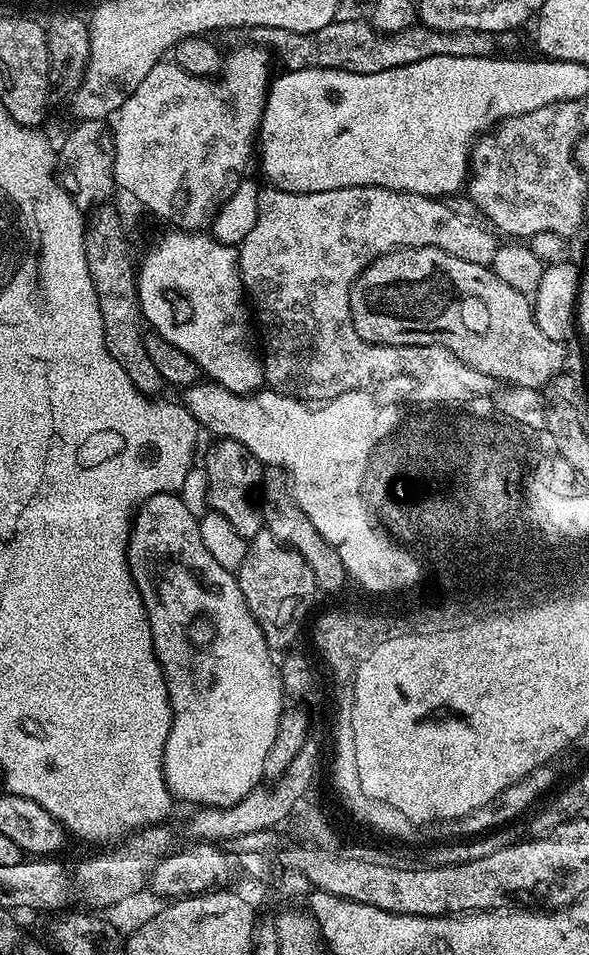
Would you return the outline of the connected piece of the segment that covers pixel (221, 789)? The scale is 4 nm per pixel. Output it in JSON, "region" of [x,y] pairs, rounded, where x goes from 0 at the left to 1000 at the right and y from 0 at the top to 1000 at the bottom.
{"region":[[[270,515],[233,531],[217,555],[217,596],[224,598],[224,607],[238,619],[244,638],[255,651],[258,671],[265,682],[265,692],[272,695],[272,703],[278,705],[278,714],[285,717],[285,733],[292,736],[292,759],[289,769],[282,773],[278,782],[278,817],[285,820],[285,827],[301,839],[321,838],[328,844],[357,844],[367,846],[389,846],[406,838],[418,836],[433,825],[443,824],[448,817],[447,802],[458,781],[465,780],[465,773],[474,764],[475,750],[486,745],[486,728],[480,715],[475,712],[475,702],[463,691],[463,680],[457,679],[445,660],[438,655],[418,630],[411,626],[407,608],[392,598],[380,596],[367,588],[338,561],[334,537],[329,538],[312,529],[311,518],[280,517]]]}

